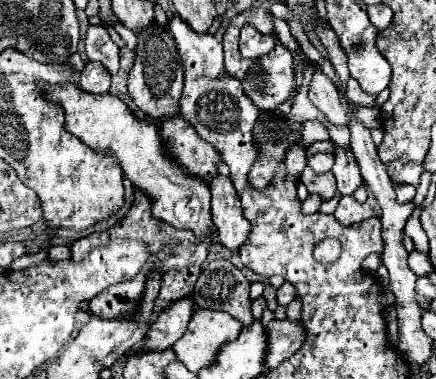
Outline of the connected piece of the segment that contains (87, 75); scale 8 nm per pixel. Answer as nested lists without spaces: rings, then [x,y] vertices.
[[[89,63],[83,69],[79,87],[83,87],[85,91],[89,91],[89,93],[109,93],[109,85],[111,85],[111,75],[101,63]]]

